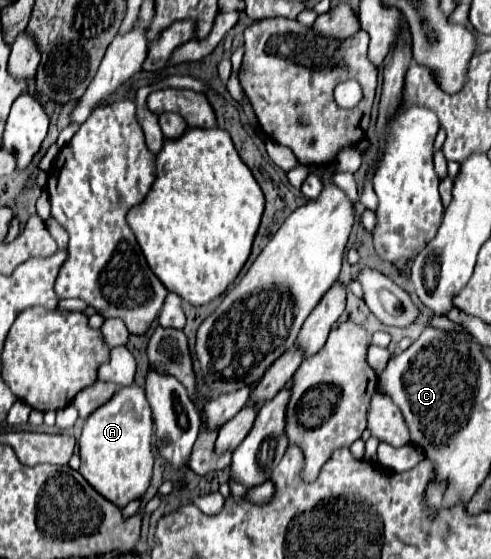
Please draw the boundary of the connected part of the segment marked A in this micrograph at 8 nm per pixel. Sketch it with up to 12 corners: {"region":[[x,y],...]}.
{"region":[[121,387],[79,437],[81,475],[125,507],[153,471],[145,391]]}

